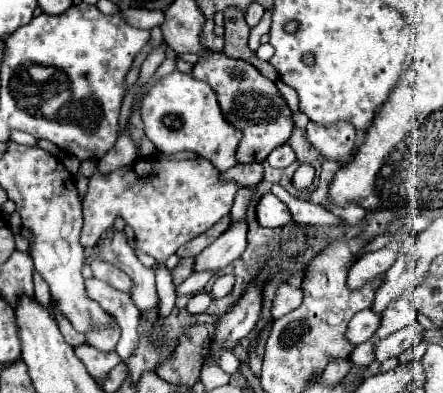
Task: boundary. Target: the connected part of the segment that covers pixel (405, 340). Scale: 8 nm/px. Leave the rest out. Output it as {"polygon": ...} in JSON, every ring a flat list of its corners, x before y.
{"polygon":[[404,328,404,330,398,330,394,334,390,334,388,338,380,340,376,344,376,360,386,360,390,356,400,356,402,352,406,352,408,348,412,348,414,344,418,344,422,338,420,338,420,332,414,332,412,328]]}

